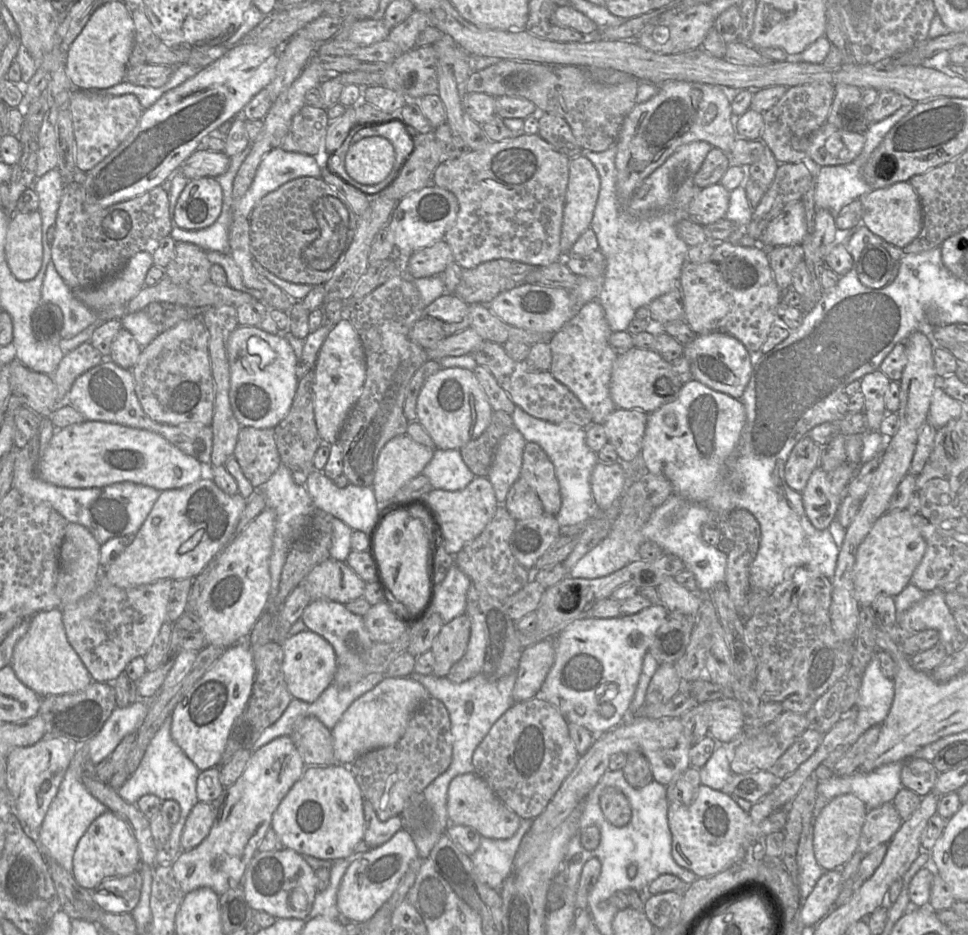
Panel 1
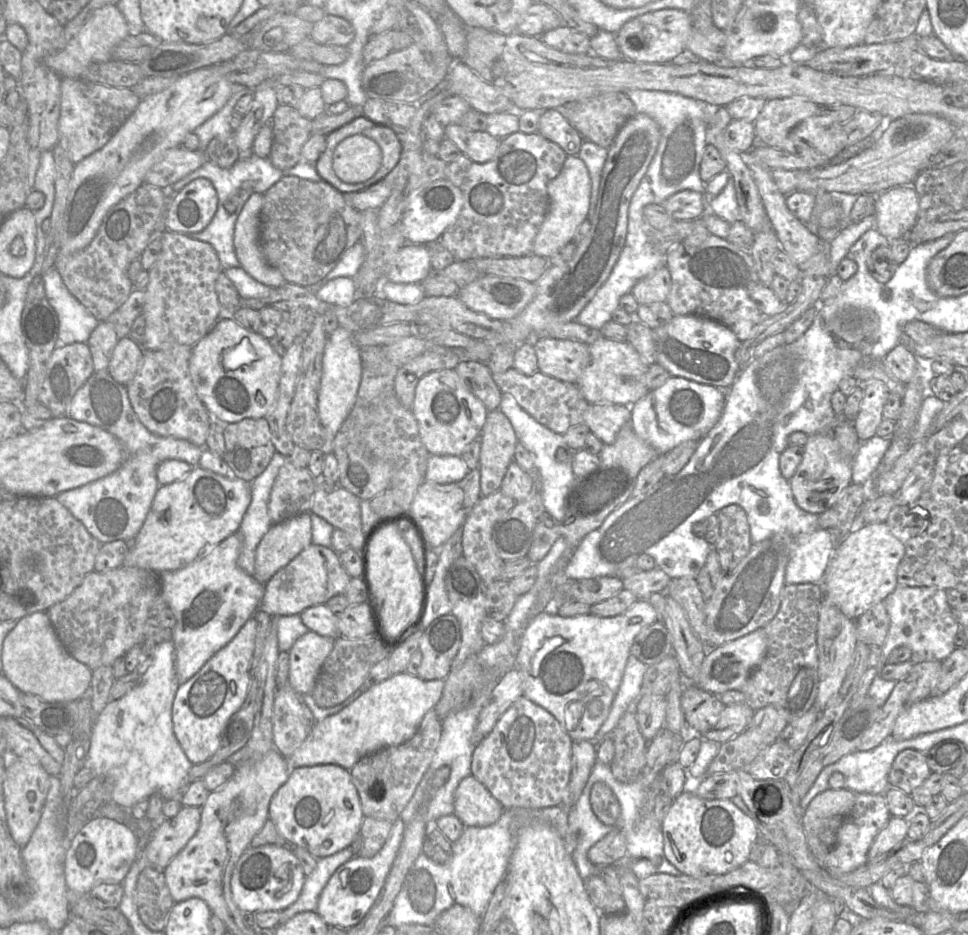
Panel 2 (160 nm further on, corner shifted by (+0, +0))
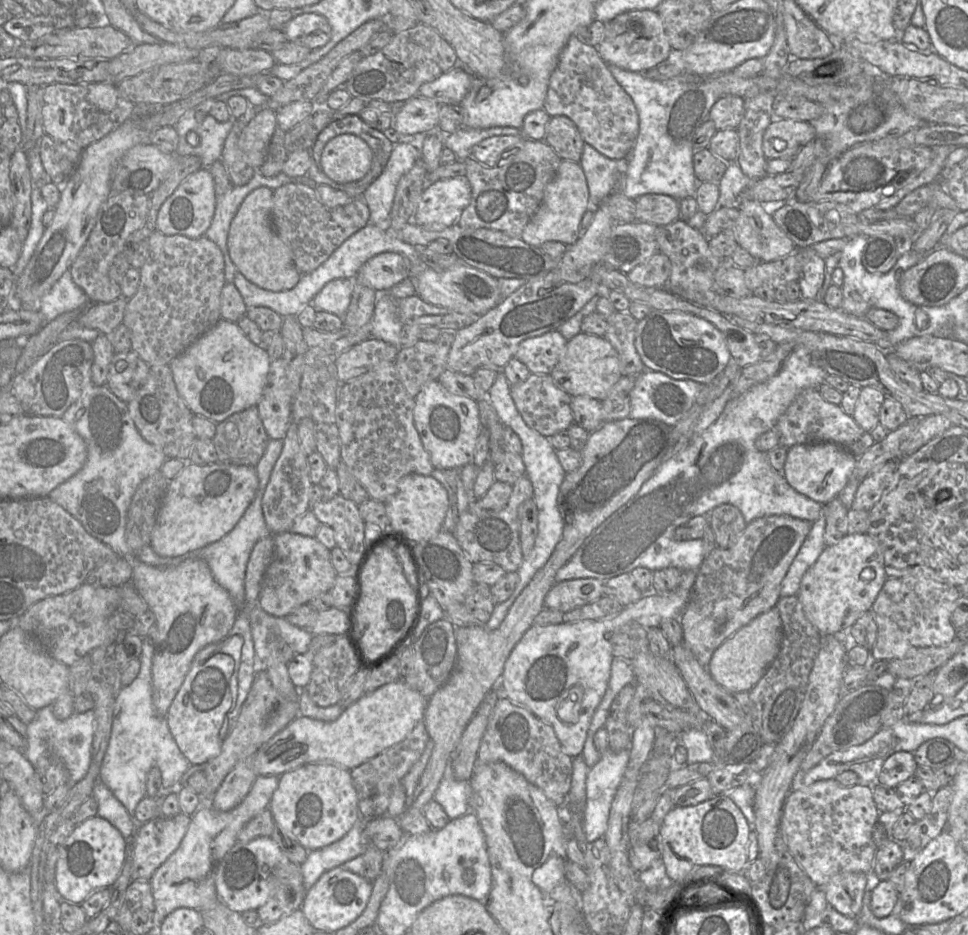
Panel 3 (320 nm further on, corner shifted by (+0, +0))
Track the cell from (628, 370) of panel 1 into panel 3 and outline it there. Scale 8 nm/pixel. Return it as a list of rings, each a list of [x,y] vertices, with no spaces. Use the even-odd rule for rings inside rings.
[[[580,332],[567,341],[566,348],[550,377],[558,388],[572,397],[587,396],[602,401],[622,377],[619,356],[604,337]]]

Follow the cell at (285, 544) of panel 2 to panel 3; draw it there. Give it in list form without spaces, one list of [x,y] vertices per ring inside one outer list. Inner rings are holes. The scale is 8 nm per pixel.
[[[273,534],[260,539],[254,545],[246,567],[245,605],[243,609],[239,611],[234,625],[227,636],[218,642],[205,646],[196,653],[189,671],[169,707],[166,716],[169,730],[179,750],[191,765],[205,764],[207,761],[219,755],[222,744],[232,732],[242,705],[252,687],[254,674],[257,670],[265,669],[264,666],[260,666],[259,661],[256,660],[248,613],[250,606],[258,605],[258,597],[263,576],[272,560],[273,553]]]

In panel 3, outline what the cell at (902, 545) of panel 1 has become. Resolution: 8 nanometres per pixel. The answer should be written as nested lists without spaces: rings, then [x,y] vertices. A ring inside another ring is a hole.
[[[867,533],[847,534],[836,544],[824,548],[816,562],[803,575],[797,596],[807,619],[823,636],[845,636],[862,614],[871,611],[886,579],[884,555],[880,543]]]

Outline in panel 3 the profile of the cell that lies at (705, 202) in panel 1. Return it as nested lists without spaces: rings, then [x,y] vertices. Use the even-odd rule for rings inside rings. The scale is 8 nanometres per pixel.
[[[645,194],[634,202],[637,222],[664,226],[680,218],[679,200],[674,197],[663,194]]]

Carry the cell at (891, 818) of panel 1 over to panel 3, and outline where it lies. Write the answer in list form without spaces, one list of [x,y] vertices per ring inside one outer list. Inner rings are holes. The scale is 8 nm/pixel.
[[[829,779],[789,792],[783,807],[780,835],[816,887],[825,886],[833,876],[842,872],[866,874],[872,871],[877,850],[873,829],[880,815],[872,789],[863,782],[845,787],[836,779]]]

